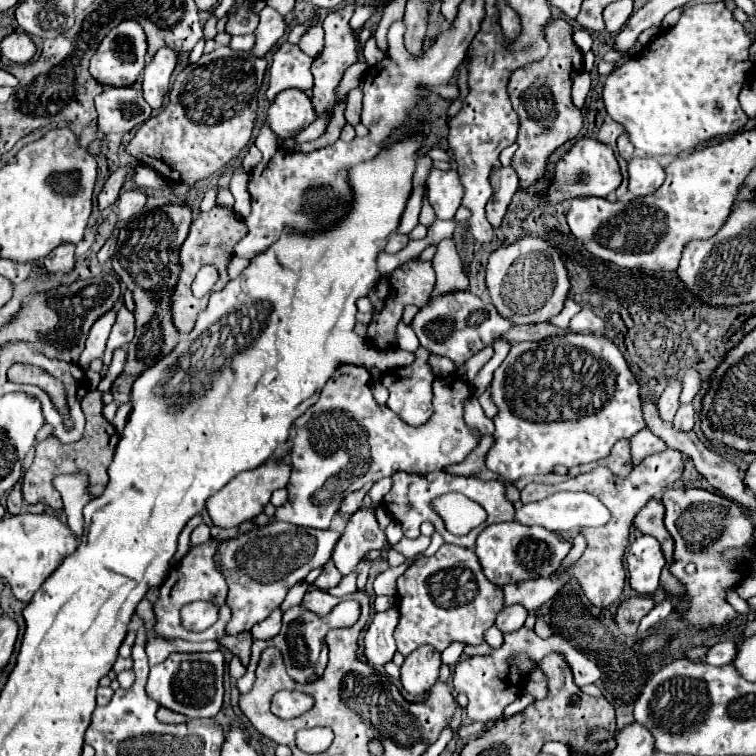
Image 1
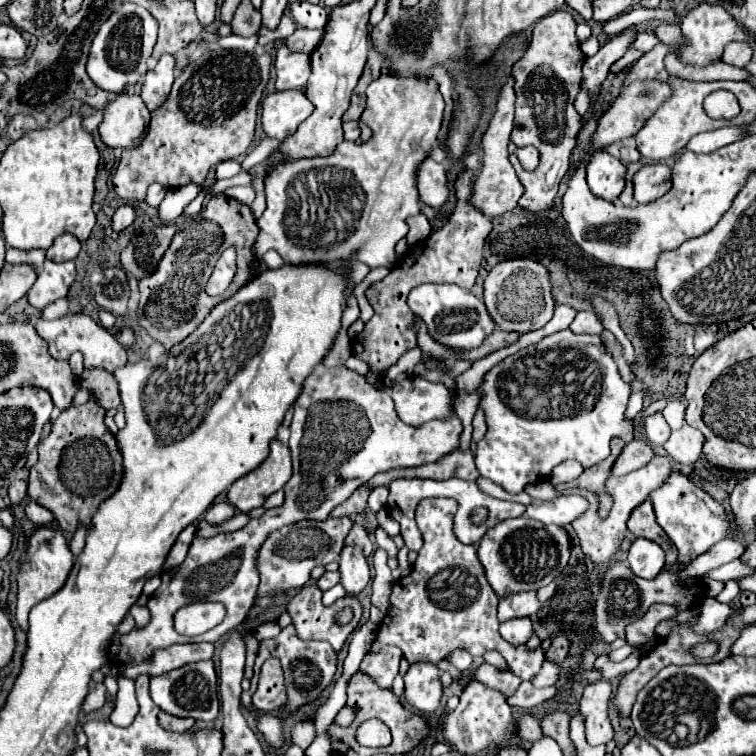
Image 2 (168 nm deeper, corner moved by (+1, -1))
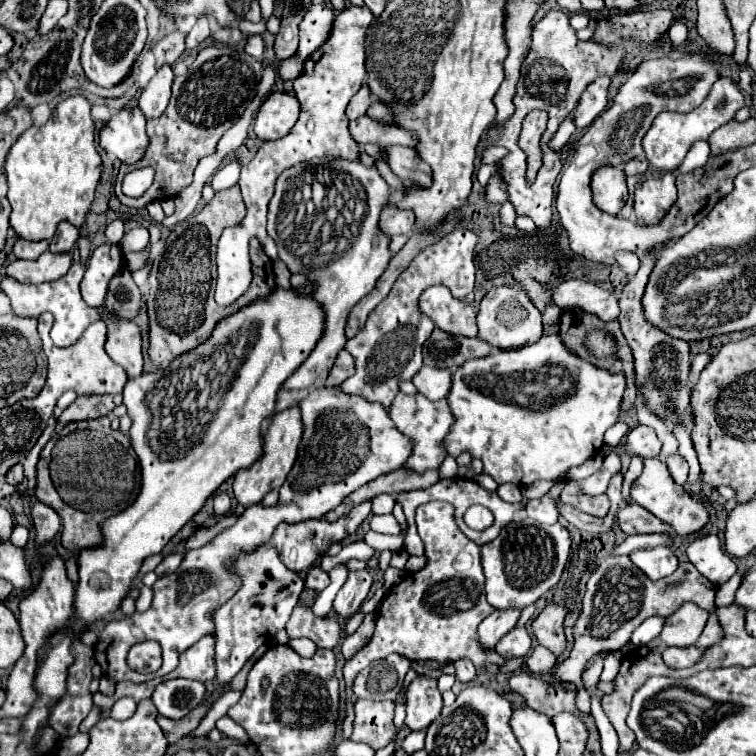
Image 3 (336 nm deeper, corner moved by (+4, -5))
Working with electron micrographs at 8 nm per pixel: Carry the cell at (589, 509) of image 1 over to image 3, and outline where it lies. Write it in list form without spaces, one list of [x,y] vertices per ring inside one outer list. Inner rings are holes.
[[[565,482],[556,484],[547,495],[543,495],[541,499],[531,499],[527,501],[525,509],[529,513],[531,519],[539,521],[539,523],[556,523],[559,520],[560,513],[555,505],[555,500],[560,497],[560,493]]]

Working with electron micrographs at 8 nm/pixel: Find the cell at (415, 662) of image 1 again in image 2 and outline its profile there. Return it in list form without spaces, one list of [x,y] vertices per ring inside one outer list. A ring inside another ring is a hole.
[[[412,663],[404,675],[404,697],[406,701],[424,711],[432,713],[440,705],[442,697],[442,683],[440,683],[440,669],[434,663]]]

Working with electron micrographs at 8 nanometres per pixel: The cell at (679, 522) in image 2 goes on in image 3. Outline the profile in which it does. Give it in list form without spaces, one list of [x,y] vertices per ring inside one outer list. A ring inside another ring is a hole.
[[[645,459],[643,461],[643,473],[631,485],[631,497],[635,503],[639,503],[641,507],[645,507],[653,515],[657,515],[661,521],[669,523],[679,537],[687,537],[687,535],[697,533],[701,527],[705,527],[705,523],[709,519],[705,505],[695,501],[693,497],[689,497],[683,487],[673,483],[673,479],[667,471],[667,465],[661,463],[659,459]]]

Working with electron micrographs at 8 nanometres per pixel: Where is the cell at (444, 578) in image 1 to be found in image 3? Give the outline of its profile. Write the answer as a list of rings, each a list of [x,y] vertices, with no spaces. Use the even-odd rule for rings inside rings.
[[[433,501],[433,503],[425,503],[417,509],[417,529],[419,529],[419,537],[423,539],[425,543],[425,555],[427,555],[427,565],[417,571],[417,573],[409,573],[399,585],[395,585],[379,613],[377,613],[377,629],[375,629],[375,635],[373,639],[349,661],[345,663],[343,667],[343,677],[345,677],[345,683],[347,683],[347,715],[343,719],[343,737],[349,739],[351,735],[351,723],[353,723],[353,711],[351,711],[351,699],[353,699],[353,693],[351,693],[351,685],[353,685],[353,679],[359,671],[363,671],[371,661],[377,661],[377,659],[383,659],[391,653],[397,653],[397,655],[403,655],[411,661],[425,661],[425,659],[435,659],[437,663],[455,663],[457,659],[471,659],[475,667],[481,667],[485,663],[495,663],[495,665],[503,665],[505,661],[495,653],[495,651],[485,651],[479,647],[479,641],[477,641],[477,625],[487,617],[491,615],[495,609],[487,603],[485,599],[485,575],[483,575],[483,567],[481,567],[481,547],[477,543],[473,543],[471,539],[467,539],[459,527],[455,525],[455,519],[453,519],[453,505],[449,503],[441,503],[441,501]]]

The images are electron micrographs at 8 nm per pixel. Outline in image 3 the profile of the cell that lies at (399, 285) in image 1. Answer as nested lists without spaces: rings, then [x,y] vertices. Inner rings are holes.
[[[457,227],[447,237],[441,237],[441,241],[425,247],[425,251],[421,251],[413,263],[409,263],[409,267],[395,281],[389,295],[369,313],[365,327],[347,341],[345,349],[355,359],[355,373],[345,383],[341,383],[341,391],[381,403],[385,411],[389,411],[395,395],[399,393],[399,383],[411,381],[413,375],[423,367],[421,347],[435,329],[435,323],[419,311],[421,291],[433,285],[445,285],[451,289],[455,299],[463,299],[467,293],[471,293],[475,285],[475,245],[477,235],[469,229]]]

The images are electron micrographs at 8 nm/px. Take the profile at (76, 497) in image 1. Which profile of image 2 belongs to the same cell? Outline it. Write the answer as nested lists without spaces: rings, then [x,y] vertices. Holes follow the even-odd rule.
[[[78,525],[76,533],[72,535],[72,541],[70,541],[70,549],[74,555],[80,555],[82,547],[84,547],[84,539],[86,539],[86,527],[84,525]]]

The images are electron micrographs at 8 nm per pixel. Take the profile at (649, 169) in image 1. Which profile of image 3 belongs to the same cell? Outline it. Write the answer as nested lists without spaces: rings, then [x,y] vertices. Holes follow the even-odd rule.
[[[661,173],[637,183],[635,215],[643,225],[657,225],[677,201],[677,187],[673,173]]]

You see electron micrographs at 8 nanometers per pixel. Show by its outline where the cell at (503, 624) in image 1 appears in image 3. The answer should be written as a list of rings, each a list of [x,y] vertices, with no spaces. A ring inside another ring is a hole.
[[[525,627],[521,629],[511,629],[497,645],[495,645],[495,651],[505,659],[515,659],[515,657],[525,657],[531,649],[531,637],[529,633],[525,631]]]

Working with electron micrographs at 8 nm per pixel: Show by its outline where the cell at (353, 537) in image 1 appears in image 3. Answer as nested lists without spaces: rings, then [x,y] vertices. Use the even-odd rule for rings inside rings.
[[[367,571],[349,573],[347,583],[341,587],[341,591],[333,601],[333,613],[343,619],[353,617],[361,609],[363,601],[367,599],[371,585],[373,585],[373,579]]]

